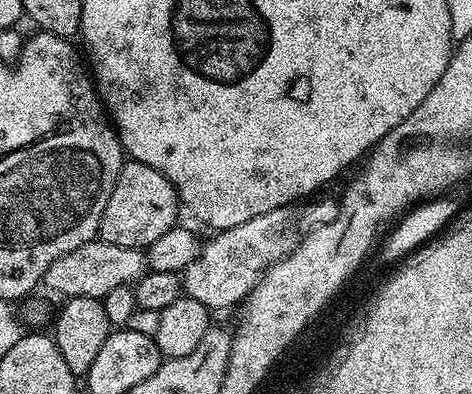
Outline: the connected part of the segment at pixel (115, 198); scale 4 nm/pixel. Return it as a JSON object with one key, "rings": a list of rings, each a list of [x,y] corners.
{"rings":[[[126,161],[116,177],[116,185],[112,185],[112,197],[108,197],[108,205],[104,205],[98,233],[105,243],[145,249],[152,245],[152,241],[156,241],[156,237],[176,226],[179,222],[178,211],[178,191],[168,177],[152,169],[152,165]]]}

